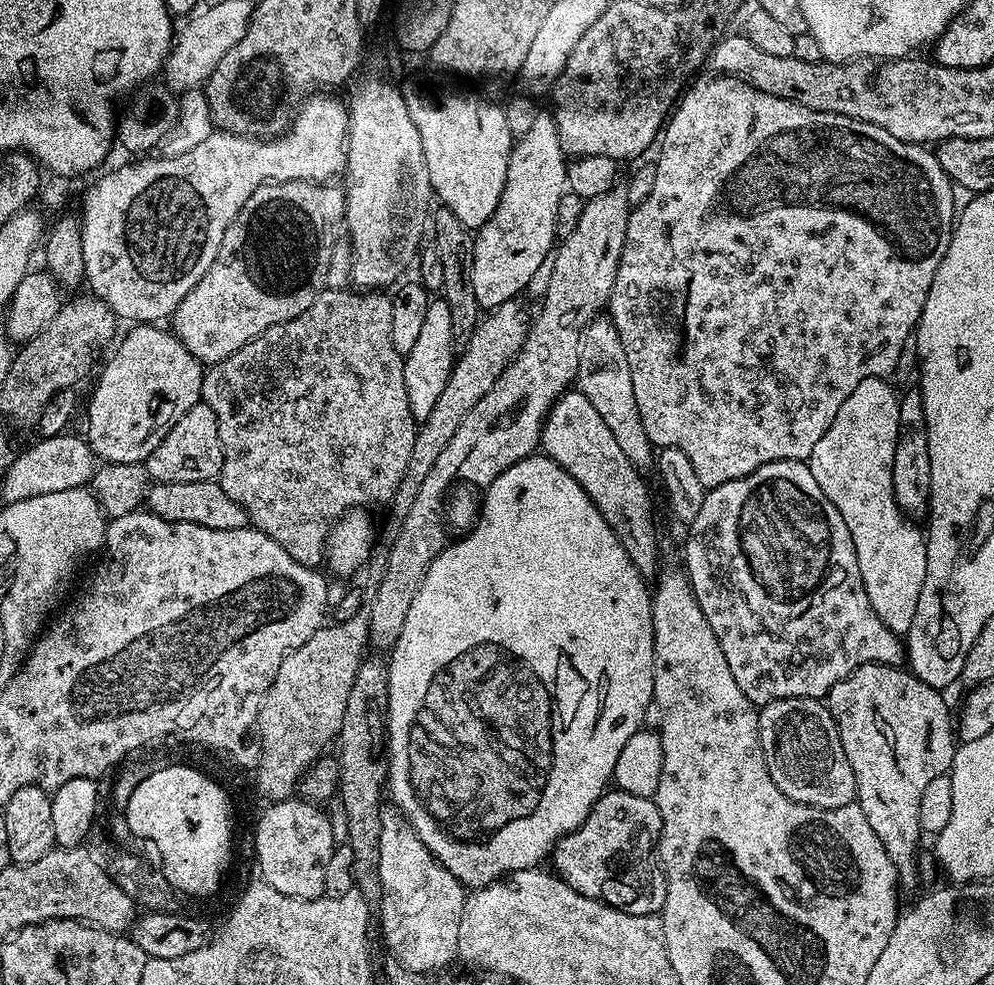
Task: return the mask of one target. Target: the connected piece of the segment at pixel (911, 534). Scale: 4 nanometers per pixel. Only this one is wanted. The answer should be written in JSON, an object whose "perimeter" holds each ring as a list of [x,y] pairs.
{"perimeter":[[[866,378],[842,402],[834,422],[822,438],[818,438],[814,450],[810,450],[806,461],[814,482],[822,486],[822,494],[834,502],[850,538],[854,542],[854,554],[858,558],[858,570],[862,574],[862,586],[866,586],[866,598],[874,606],[874,614],[886,622],[886,626],[897,634],[906,634],[914,622],[914,610],[918,610],[918,594],[922,594],[922,582],[926,582],[926,550],[928,542],[923,531],[902,514],[894,498],[894,446],[898,446],[898,410],[900,396],[884,378]]]}

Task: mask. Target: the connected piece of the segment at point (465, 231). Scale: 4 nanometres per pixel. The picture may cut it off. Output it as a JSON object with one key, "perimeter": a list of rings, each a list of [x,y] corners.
{"perimeter":[[[443,206],[435,209],[430,220],[430,236],[438,250],[438,258],[442,261],[442,299],[450,306],[450,319],[454,326],[454,338],[457,345],[465,346],[470,342],[477,324],[482,319],[482,309],[478,298],[474,298],[474,282],[470,282],[470,270],[474,270],[473,229],[467,228],[449,208]]]}

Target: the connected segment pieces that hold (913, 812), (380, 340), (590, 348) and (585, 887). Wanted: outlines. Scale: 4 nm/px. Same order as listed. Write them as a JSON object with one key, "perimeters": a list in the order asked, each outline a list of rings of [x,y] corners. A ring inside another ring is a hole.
{"perimeters":[[[[863,664],[842,678],[842,682],[835,684],[826,697],[828,709],[842,738],[842,750],[846,750],[850,770],[854,770],[855,803],[859,804],[862,814],[866,814],[866,822],[870,822],[874,834],[878,834],[882,846],[886,846],[886,854],[890,854],[890,862],[894,862],[896,879],[901,889],[914,887],[918,879],[916,847],[922,839],[918,822],[918,805],[922,803],[922,794],[932,779],[945,775],[951,769],[957,750],[957,745],[952,744],[954,716],[948,713],[944,696],[941,689],[926,686],[926,682],[903,667]]],[[[325,287],[324,291],[318,294],[318,298],[314,298],[311,306],[302,310],[302,314],[298,314],[298,318],[270,326],[265,332],[246,342],[246,346],[230,354],[230,358],[211,365],[204,373],[200,391],[202,403],[210,406],[210,410],[214,410],[218,418],[218,438],[222,438],[224,447],[224,461],[218,477],[222,490],[226,490],[226,494],[230,494],[234,502],[243,506],[251,527],[274,538],[274,542],[278,542],[278,546],[282,546],[282,550],[286,550],[286,554],[290,554],[294,562],[315,569],[325,563],[328,536],[341,516],[368,506],[364,504],[383,505],[391,501],[406,474],[410,450],[414,446],[418,427],[418,421],[410,410],[410,398],[406,398],[402,353],[394,350],[394,342],[390,338],[391,299],[380,290],[368,290],[361,294],[356,290],[339,292],[332,287]]],[[[601,314],[589,322],[580,334],[578,350],[578,374],[575,387],[598,410],[602,422],[614,434],[622,454],[630,458],[635,468],[647,470],[654,464],[654,446],[650,438],[646,438],[646,429],[642,427],[642,414],[638,414],[638,402],[634,402],[634,382],[630,379],[630,362],[626,362],[626,346],[622,346],[622,338],[607,315]]],[[[605,791],[580,826],[567,832],[552,849],[551,867],[555,875],[586,898],[600,900],[626,914],[657,915],[666,902],[664,872],[658,867],[661,826],[655,799]]]]}

